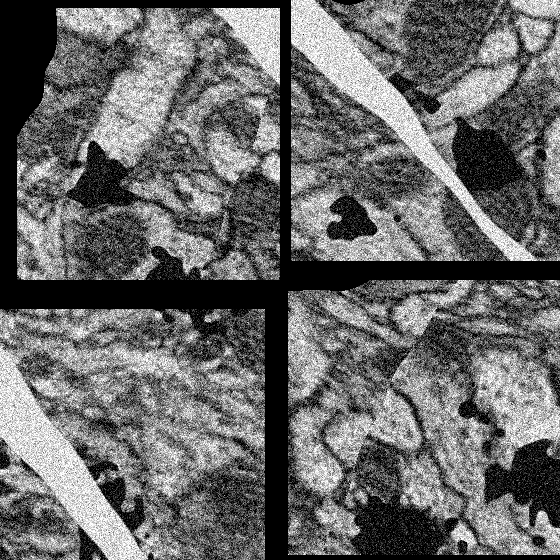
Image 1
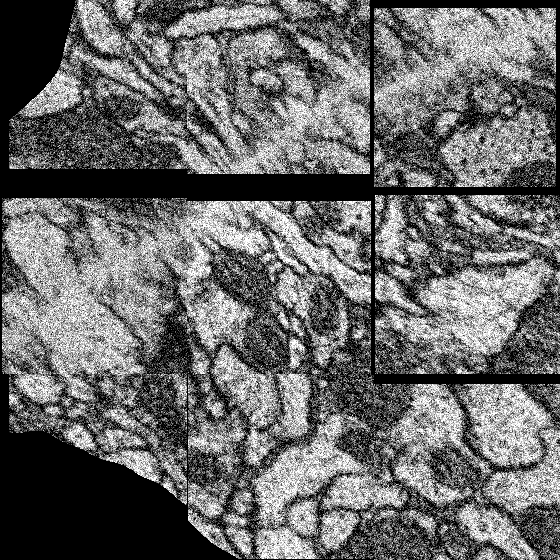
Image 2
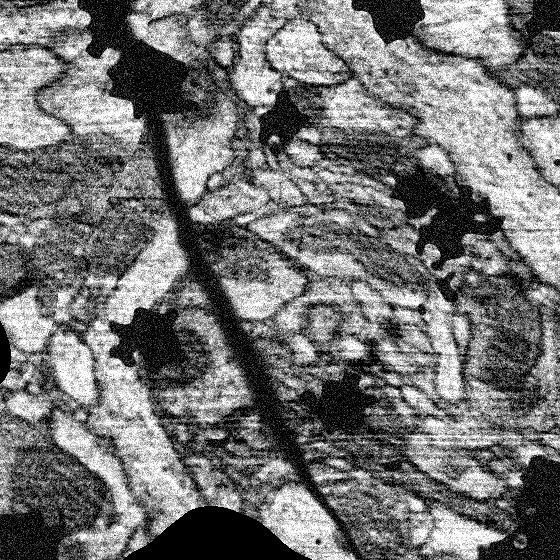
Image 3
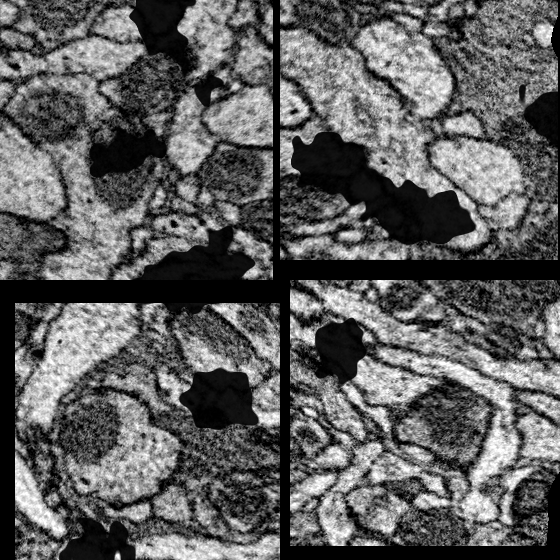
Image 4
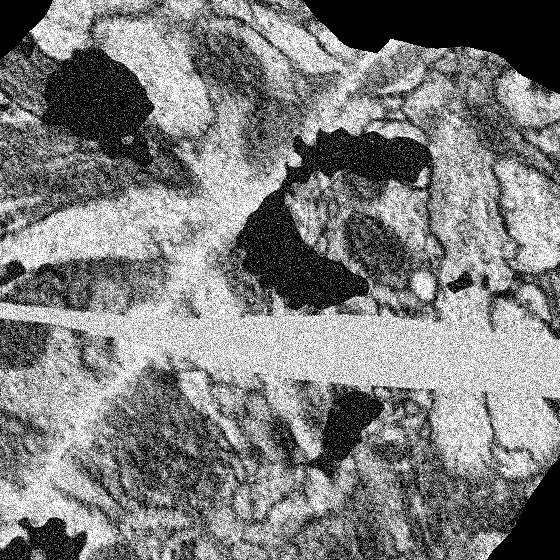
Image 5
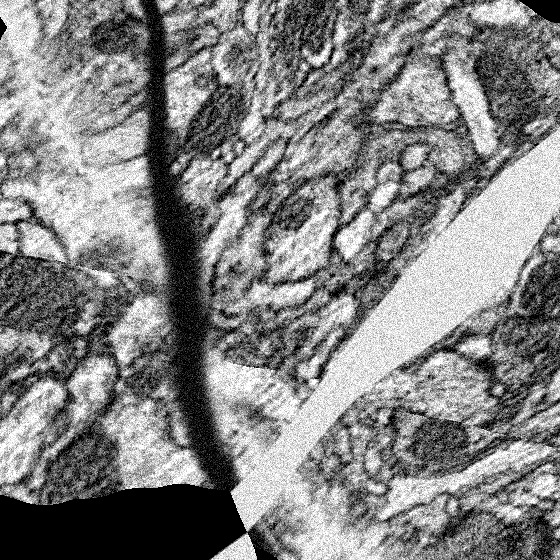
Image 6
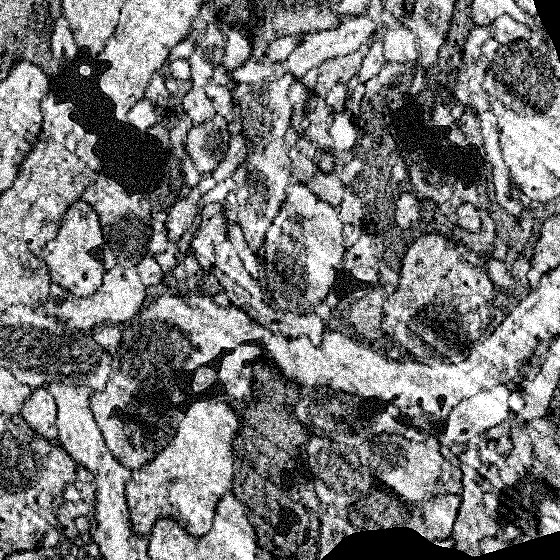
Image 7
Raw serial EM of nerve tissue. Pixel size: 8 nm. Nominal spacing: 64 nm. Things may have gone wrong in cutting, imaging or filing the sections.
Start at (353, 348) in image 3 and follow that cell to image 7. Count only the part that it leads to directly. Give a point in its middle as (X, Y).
(344, 131)

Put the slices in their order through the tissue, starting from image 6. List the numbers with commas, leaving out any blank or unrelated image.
6, 2, 1, 4, 5, 7, 3

